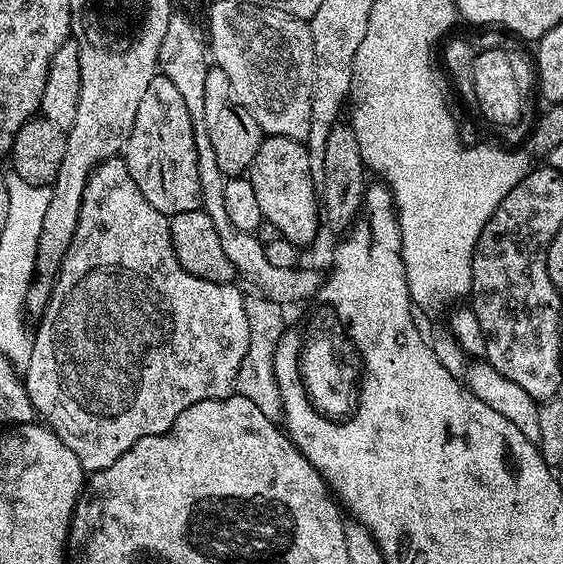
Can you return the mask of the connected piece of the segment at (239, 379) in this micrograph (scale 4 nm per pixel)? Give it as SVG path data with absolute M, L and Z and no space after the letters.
M263 296L246 298L246 315L248 316L248 352L244 352L244 360L240 360L240 372L236 372L234 388L237 394L252 400L268 420L278 422L282 417L282 401L280 388L274 375L274 357L280 336L288 329L287 312L280 303Z

